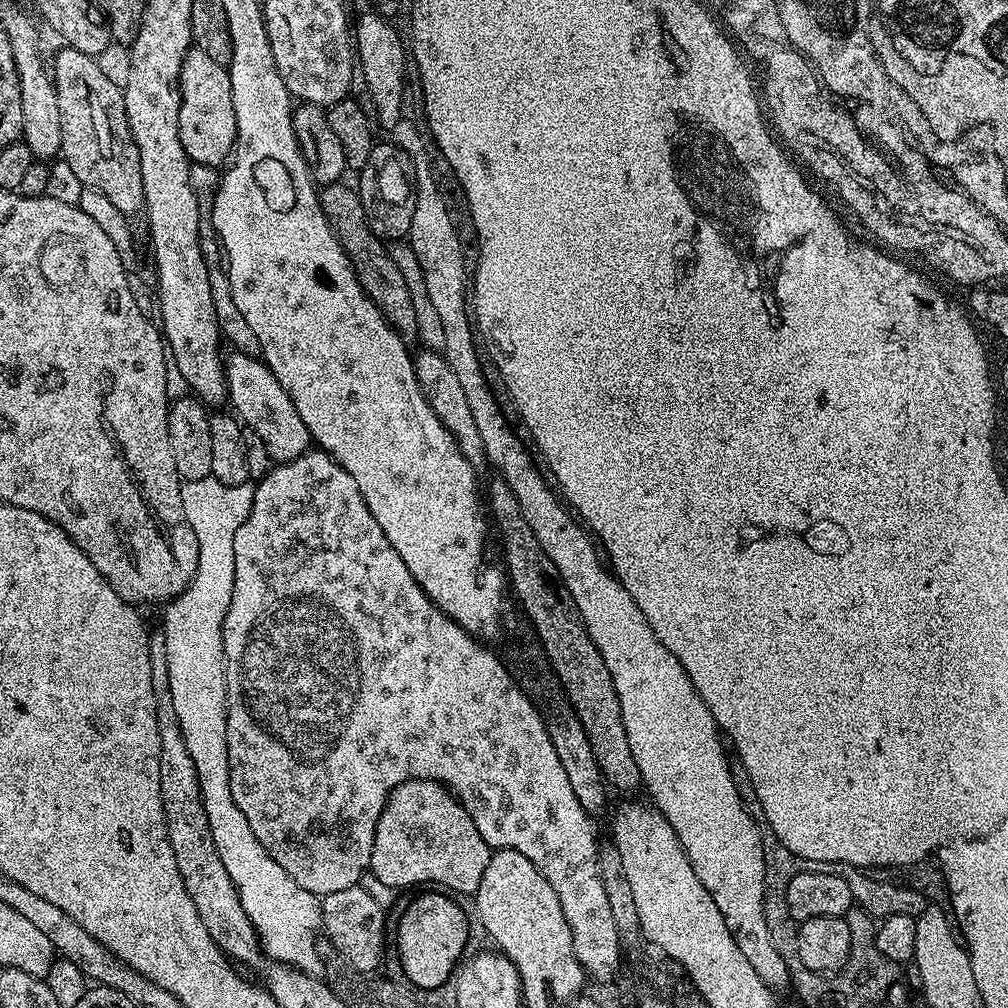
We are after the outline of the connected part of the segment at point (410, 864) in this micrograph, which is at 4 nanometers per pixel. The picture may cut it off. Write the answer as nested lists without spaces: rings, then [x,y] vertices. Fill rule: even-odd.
[[[407,780],[406,782],[402,782],[402,786],[398,786],[395,788],[389,795],[388,795],[388,801],[386,802],[386,806],[382,810],[382,814],[378,818],[378,826],[374,830],[374,846],[372,847],[372,862],[370,865],[370,870],[372,871],[373,874],[375,874],[379,881],[384,882],[386,886],[390,886],[394,888],[395,890],[402,890],[402,888],[406,886],[412,886],[414,884],[420,884],[416,886],[422,886],[425,884],[422,884],[424,882],[428,882],[430,886],[437,886],[437,885],[442,885],[442,886],[450,886],[453,888],[454,891],[458,893],[466,893],[466,894],[475,894],[475,892],[478,890],[480,883],[482,882],[482,874],[486,874],[486,862],[490,862],[490,858],[492,857],[493,849],[489,848],[488,843],[484,841],[482,838],[482,834],[478,834],[478,826],[474,826],[474,822],[470,818],[470,814],[466,814],[466,810],[461,806],[459,800],[456,799],[455,796],[452,795],[451,792],[448,791],[447,788],[444,787],[444,785],[438,783],[436,780]]]

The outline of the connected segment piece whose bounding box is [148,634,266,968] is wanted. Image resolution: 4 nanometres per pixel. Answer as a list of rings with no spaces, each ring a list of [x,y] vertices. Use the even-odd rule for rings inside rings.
[[[149,635],[148,645],[150,646],[150,678],[156,695],[158,734],[162,738],[160,759],[162,806],[168,823],[170,846],[174,846],[174,858],[178,862],[182,882],[186,882],[186,894],[190,894],[194,906],[198,906],[198,914],[210,938],[214,938],[214,942],[222,949],[225,956],[237,965],[249,964],[252,968],[260,968],[266,959],[260,946],[260,937],[256,935],[250,918],[246,918],[246,910],[242,910],[238,890],[234,890],[234,882],[230,882],[230,874],[226,874],[226,866],[222,866],[222,858],[218,858],[218,846],[214,846],[214,834],[210,834],[206,806],[202,806],[202,790],[198,786],[198,774],[194,770],[190,750],[186,750],[186,742],[182,738],[182,730],[174,714],[174,702],[170,696],[170,670],[166,662],[166,642],[163,635]]]

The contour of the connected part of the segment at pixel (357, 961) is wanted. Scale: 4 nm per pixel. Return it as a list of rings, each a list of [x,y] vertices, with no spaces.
[[[360,885],[346,887],[328,894],[321,899],[323,922],[321,924],[327,941],[332,944],[358,970],[365,974],[373,973],[382,960],[384,948],[385,909],[362,889]]]

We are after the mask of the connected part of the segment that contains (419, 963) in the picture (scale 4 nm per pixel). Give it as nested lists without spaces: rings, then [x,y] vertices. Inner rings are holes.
[[[420,890],[396,920],[396,952],[407,983],[415,988],[443,989],[460,957],[468,948],[468,918],[462,907],[446,894]]]

